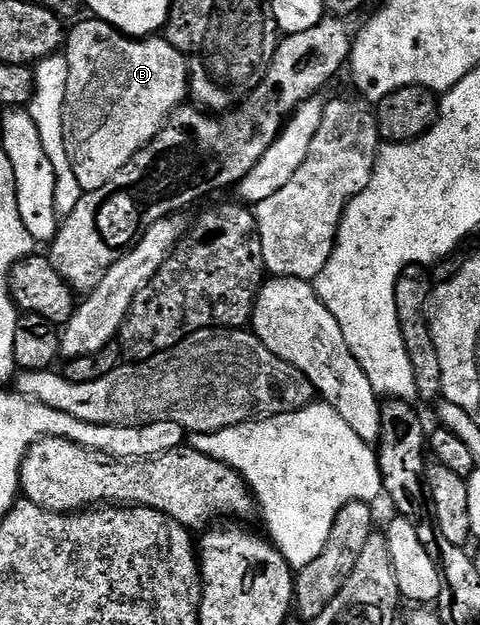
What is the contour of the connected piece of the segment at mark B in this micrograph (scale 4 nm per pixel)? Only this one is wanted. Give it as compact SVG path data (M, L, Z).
M79 19L65 37L65 56L69 63L69 83L63 104L63 138L73 175L84 193L105 187L133 155L137 155L163 130L168 117L184 104L189 89L187 61L162 36L132 39L98 19Z

